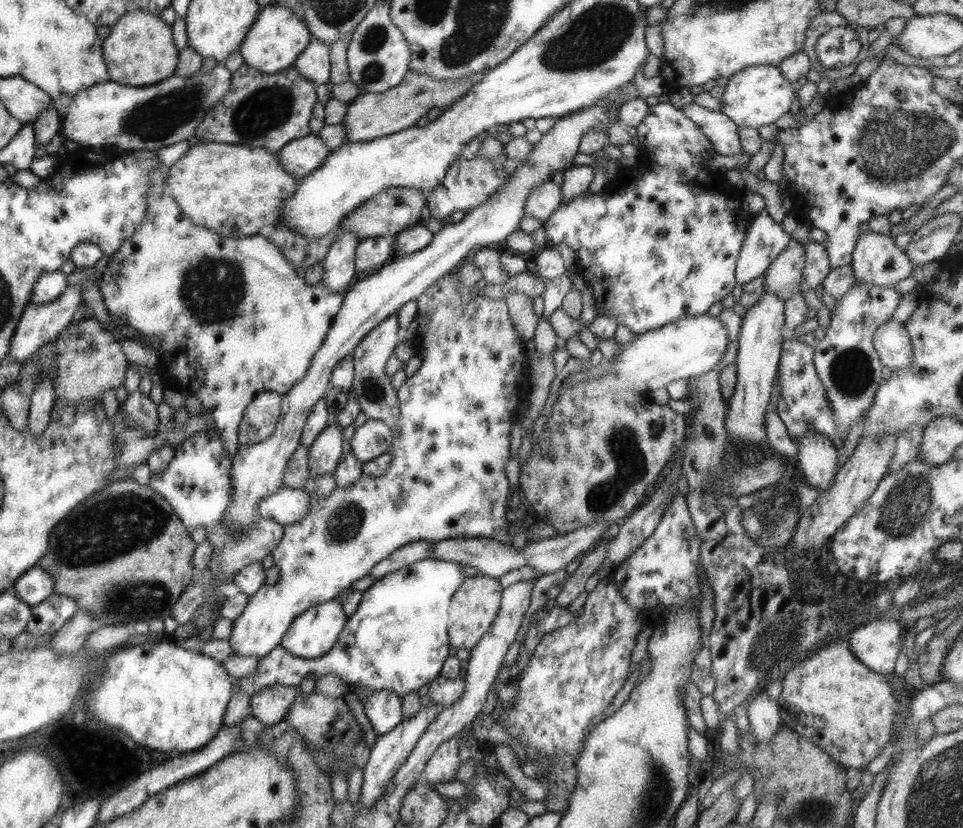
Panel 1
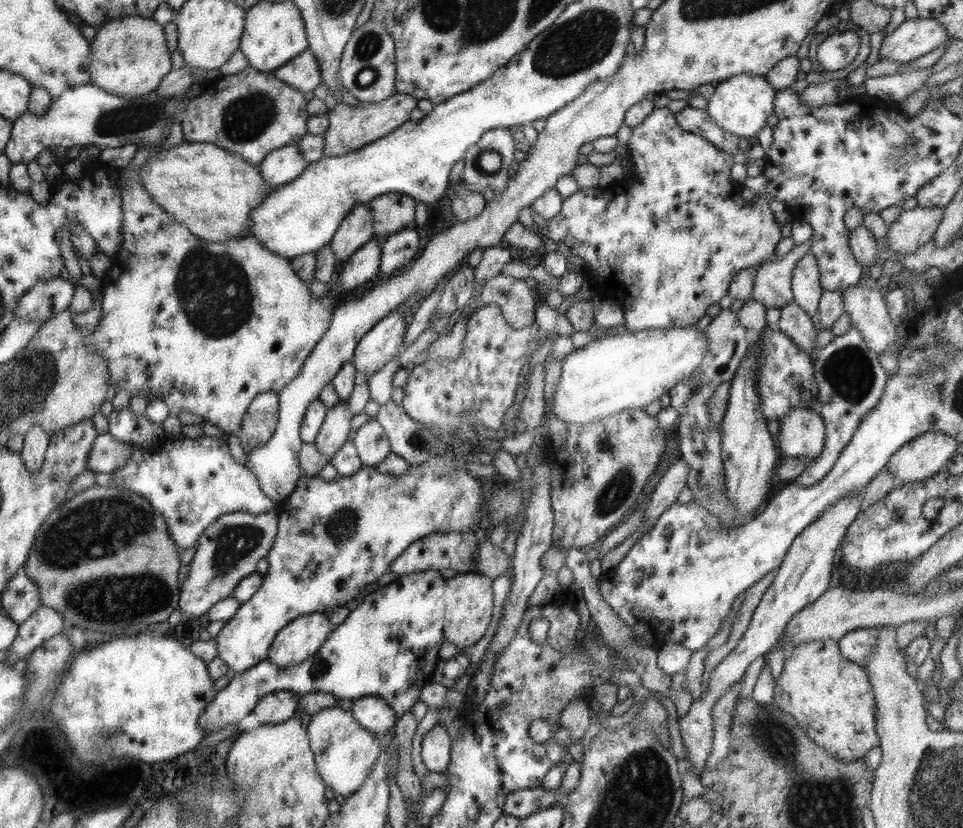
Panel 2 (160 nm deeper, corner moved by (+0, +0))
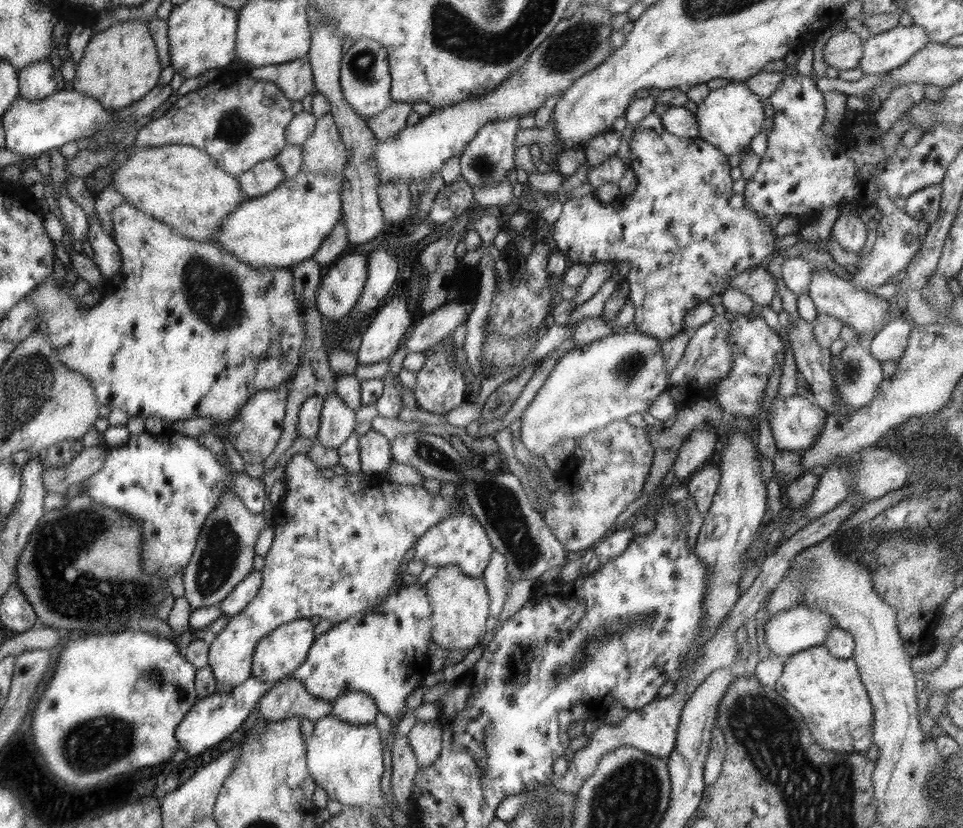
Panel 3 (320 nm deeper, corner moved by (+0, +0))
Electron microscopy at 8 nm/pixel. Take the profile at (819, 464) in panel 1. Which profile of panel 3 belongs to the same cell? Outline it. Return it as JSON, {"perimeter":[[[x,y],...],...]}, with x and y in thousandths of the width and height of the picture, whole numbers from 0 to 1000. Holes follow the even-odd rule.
{"perimeter":[[[822,477],[804,479],[801,486],[801,496],[795,500],[805,536],[810,543],[834,545],[841,541],[847,525],[856,514],[859,498],[845,487],[841,487],[837,478]]]}

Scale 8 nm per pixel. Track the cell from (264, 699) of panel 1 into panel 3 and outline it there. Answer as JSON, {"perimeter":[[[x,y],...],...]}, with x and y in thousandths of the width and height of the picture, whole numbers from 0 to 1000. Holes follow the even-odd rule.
{"perimeter":[[[301,818],[286,824],[285,829],[272,839],[268,850],[269,866],[277,871],[310,867],[328,872],[343,864],[345,849],[322,838],[314,822]]]}

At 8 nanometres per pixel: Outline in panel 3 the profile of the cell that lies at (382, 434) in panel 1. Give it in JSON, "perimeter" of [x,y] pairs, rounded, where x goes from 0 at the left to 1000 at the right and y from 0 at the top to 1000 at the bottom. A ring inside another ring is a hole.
{"perimeter":[[[387,517],[373,527],[373,552],[375,569],[382,572],[399,574],[406,560],[406,535],[397,522]]]}

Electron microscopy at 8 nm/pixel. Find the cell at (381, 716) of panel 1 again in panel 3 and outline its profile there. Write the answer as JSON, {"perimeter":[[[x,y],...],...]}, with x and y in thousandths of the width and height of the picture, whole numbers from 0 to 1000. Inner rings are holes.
{"perimeter":[[[372,835],[350,841],[344,849],[343,864],[367,876],[388,873],[394,859],[385,841]]]}

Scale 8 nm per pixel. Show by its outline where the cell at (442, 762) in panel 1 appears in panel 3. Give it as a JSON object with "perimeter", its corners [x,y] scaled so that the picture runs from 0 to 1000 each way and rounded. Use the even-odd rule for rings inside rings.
{"perimeter":[[[433,871],[423,890],[436,926],[447,925],[455,918],[459,903],[459,880],[454,871]]]}

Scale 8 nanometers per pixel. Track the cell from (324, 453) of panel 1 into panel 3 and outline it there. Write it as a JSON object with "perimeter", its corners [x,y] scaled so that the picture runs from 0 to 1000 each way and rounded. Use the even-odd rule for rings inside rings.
{"perimeter":[[[341,475],[335,481],[329,530],[332,536],[350,542],[357,536],[370,514],[369,496],[349,475]]]}

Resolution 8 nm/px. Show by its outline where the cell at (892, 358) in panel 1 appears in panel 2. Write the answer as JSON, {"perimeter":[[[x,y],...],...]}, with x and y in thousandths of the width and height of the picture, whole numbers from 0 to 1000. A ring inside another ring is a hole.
{"perimeter":[[[896,343],[873,349],[876,362],[876,377],[882,382],[884,394],[890,396],[898,414],[910,426],[927,421],[931,405],[931,394],[924,385],[923,374],[919,364],[919,350],[901,348]]]}

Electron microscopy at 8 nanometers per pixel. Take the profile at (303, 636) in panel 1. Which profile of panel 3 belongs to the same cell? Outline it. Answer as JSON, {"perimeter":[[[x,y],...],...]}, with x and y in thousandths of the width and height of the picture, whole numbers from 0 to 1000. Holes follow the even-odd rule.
{"perimeter":[[[312,748],[294,754],[280,763],[280,767],[268,777],[267,787],[262,792],[263,818],[272,824],[286,825],[302,816],[305,809],[312,807],[315,797],[318,797],[319,790],[328,773],[326,757],[327,755],[322,748]]]}

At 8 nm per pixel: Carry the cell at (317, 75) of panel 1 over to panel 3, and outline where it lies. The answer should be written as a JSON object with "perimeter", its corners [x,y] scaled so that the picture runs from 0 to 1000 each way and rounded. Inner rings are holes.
{"perimeter":[[[319,69],[301,76],[264,81],[259,85],[264,93],[287,101],[303,123],[314,122],[320,114],[328,112],[325,87]]]}

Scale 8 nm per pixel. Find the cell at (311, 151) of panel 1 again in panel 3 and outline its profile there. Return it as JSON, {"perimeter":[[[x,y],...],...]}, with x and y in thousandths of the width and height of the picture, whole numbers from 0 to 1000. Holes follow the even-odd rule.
{"perimeter":[[[287,191],[276,193],[260,207],[249,213],[250,231],[254,233],[255,242],[274,237],[285,229],[294,217],[294,208]]]}

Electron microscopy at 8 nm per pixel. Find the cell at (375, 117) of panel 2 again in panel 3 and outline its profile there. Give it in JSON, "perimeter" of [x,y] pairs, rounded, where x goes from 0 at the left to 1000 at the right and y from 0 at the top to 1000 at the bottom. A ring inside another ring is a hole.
{"perimeter":[[[344,136],[328,146],[326,157],[313,178],[316,184],[313,208],[341,213],[357,207],[361,184]]]}

